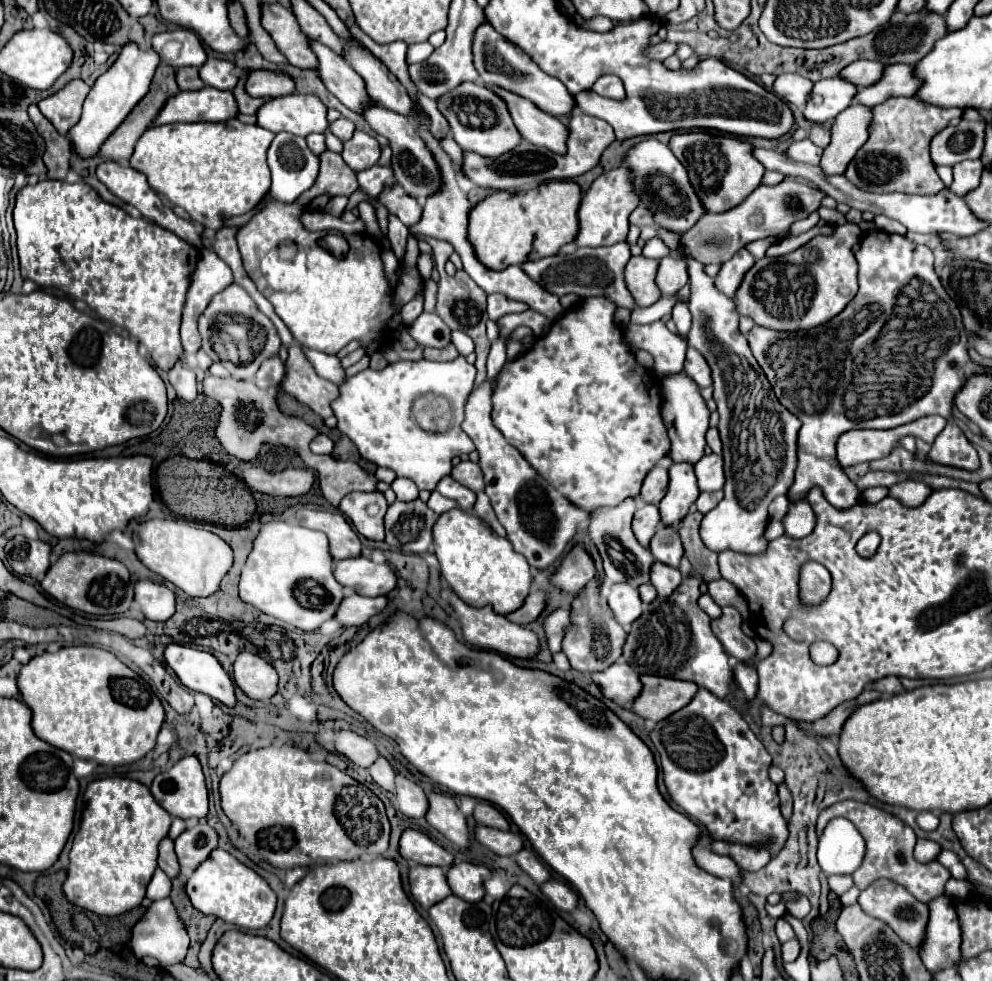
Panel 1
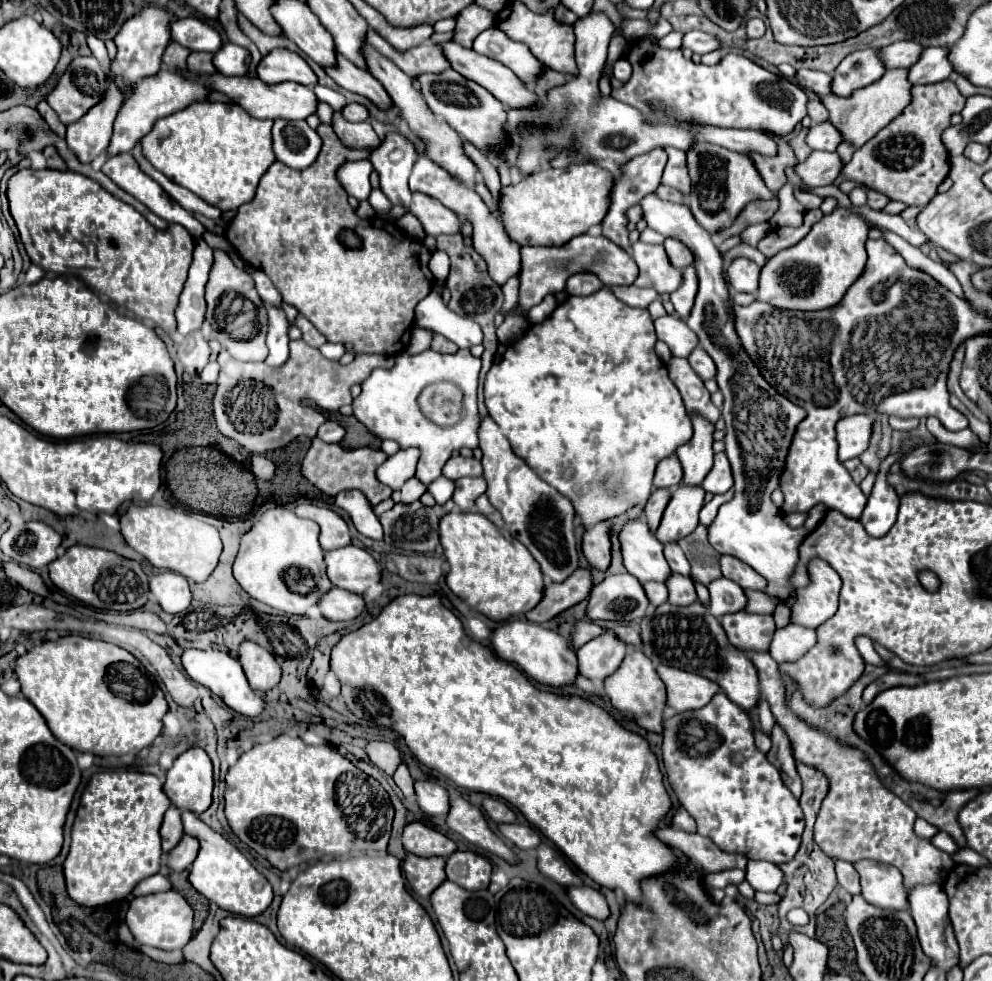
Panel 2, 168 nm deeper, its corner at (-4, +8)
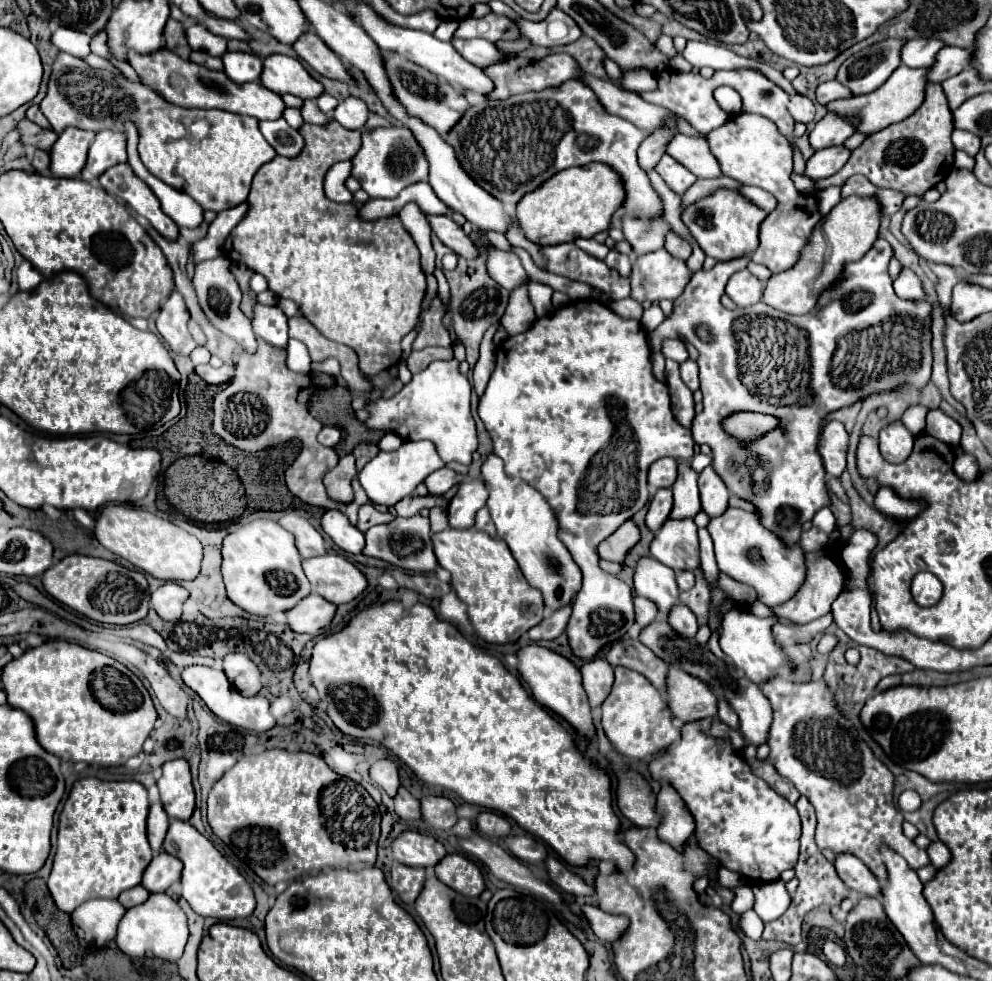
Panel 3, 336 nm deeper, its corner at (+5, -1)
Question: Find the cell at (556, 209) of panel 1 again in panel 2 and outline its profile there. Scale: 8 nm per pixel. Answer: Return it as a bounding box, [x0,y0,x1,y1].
[498,163,612,247]

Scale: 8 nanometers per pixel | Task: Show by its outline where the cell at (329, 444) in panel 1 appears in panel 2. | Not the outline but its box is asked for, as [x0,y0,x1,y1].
[318,421,344,443]

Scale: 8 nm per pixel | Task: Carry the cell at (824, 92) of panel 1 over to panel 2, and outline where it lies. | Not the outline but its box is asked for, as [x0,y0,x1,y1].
[832,49,884,97]

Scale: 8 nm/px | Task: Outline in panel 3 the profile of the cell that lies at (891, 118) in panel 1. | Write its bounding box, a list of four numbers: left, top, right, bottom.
[817,84,953,194]

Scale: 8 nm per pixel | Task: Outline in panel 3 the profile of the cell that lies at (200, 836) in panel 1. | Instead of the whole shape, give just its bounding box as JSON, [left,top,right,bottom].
[141,852,183,892]

